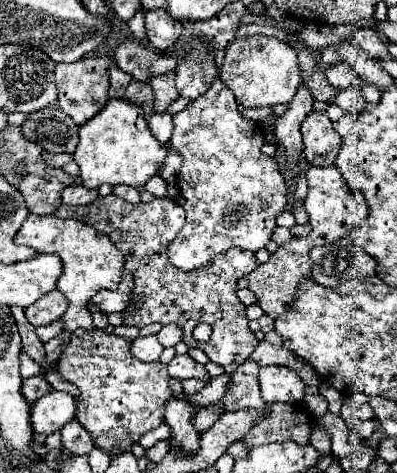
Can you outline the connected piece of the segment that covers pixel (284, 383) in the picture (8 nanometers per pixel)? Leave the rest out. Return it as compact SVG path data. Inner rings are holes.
M265 366L259 370L261 396L267 404L299 402L305 396L305 384L293 370L285 366Z

